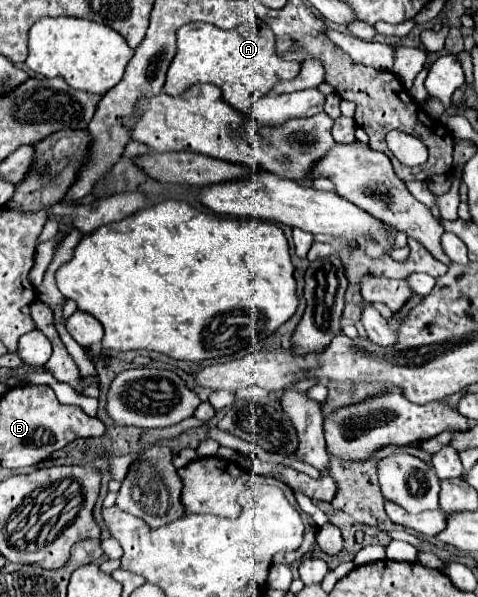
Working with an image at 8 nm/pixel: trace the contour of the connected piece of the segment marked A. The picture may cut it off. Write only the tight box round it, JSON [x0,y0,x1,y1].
[164,23,300,115]

